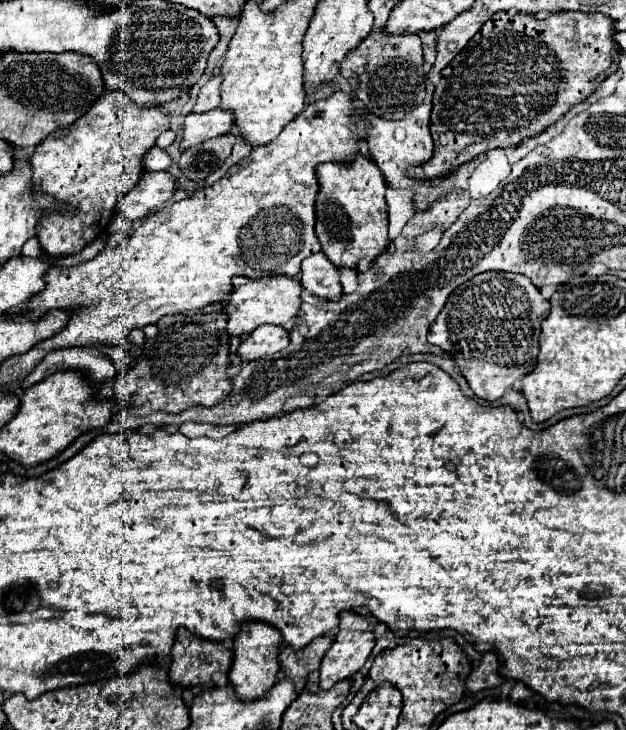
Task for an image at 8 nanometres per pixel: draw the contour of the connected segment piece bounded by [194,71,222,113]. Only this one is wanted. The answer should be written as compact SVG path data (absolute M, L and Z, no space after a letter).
M216 71L216 75L206 81L206 85L202 87L202 91L198 95L198 101L194 107L196 113L204 113L204 111L210 111L220 105L220 85L222 85L222 75Z

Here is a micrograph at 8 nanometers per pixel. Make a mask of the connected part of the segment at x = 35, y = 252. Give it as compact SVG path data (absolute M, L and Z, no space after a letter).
M38 237L28 239L28 241L24 243L22 253L24 253L26 257L40 257L40 255L42 255L42 249L40 249L40 241L38 241Z

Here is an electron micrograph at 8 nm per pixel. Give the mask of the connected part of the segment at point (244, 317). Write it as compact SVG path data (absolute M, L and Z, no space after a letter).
M232 277L232 295L228 297L228 305L224 313L228 315L226 331L230 337L242 337L246 333L252 333L256 327L270 323L270 325L282 325L288 319L296 317L300 309L300 283L290 277L264 277L260 281L250 281L246 277Z

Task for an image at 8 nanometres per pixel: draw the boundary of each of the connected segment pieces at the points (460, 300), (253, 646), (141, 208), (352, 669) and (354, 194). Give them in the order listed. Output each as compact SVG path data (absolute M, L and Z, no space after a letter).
M486 271L454 289L430 327L428 341L456 361L470 389L480 399L496 401L516 379L534 371L540 351L540 323L548 313L550 301L540 295L528 277Z
M246 621L240 627L240 633L234 639L234 663L228 673L228 679L234 685L236 695L240 699L246 699L246 701L256 699L258 695L264 695L278 681L280 645L282 645L280 631L262 621Z
M168 171L144 173L142 181L118 201L116 211L130 221L144 219L148 213L166 205L176 193L176 177Z
M354 611L340 613L340 625L338 625L336 641L326 651L326 655L322 659L322 665L320 665L320 687L322 689L330 689L334 683L338 683L342 679L348 679L350 675L360 671L364 667L366 659L370 657L374 645L376 645L374 625L370 623L368 617L364 617L360 613L354 613Z
M356 155L352 163L338 163L328 161L316 167L316 177L320 191L316 195L316 237L322 243L322 253L336 265L336 267L350 267L356 269L360 259L376 259L390 243L388 239L388 209L386 209L386 181L380 169L364 155Z

